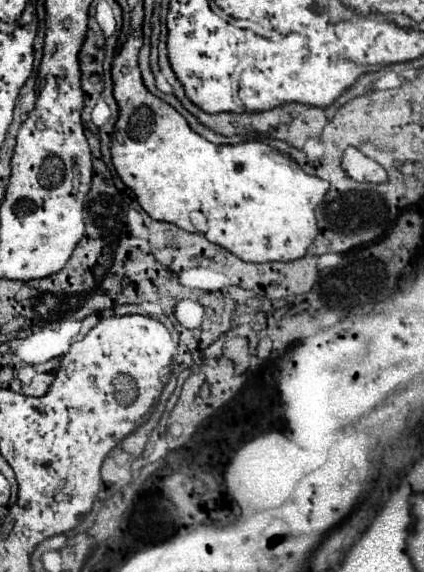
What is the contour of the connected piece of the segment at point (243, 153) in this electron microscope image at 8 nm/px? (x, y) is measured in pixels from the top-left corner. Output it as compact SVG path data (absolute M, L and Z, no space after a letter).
M146 89L138 101L142 103L118 103L120 117L112 137L112 161L122 181L136 193L140 207L152 219L168 221L192 231L188 213L198 209L208 219L206 239L246 263L294 261L306 253L318 233L314 209L324 199L328 181L308 175L290 155L272 149L262 141L244 141L236 145L214 145L206 141L190 129L188 121L172 105L156 95L150 97L150 93L146 97Z

